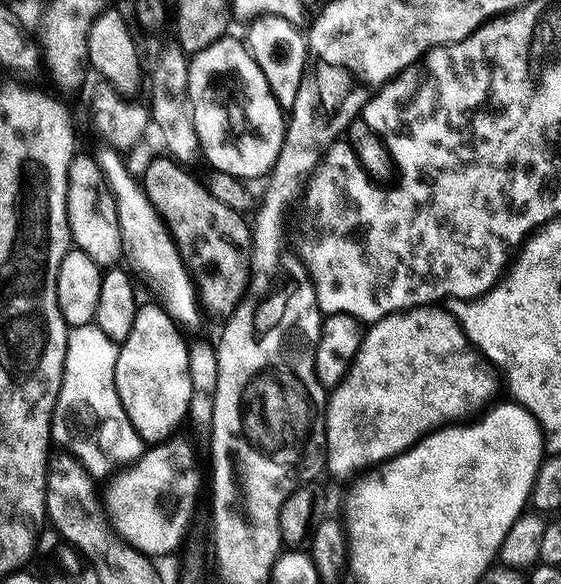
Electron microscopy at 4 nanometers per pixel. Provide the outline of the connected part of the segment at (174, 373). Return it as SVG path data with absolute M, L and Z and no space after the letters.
M156 302L141 303L136 309L134 326L119 345L114 378L118 398L138 435L149 445L167 441L168 436L188 416L192 397L189 341L180 337L181 329Z

